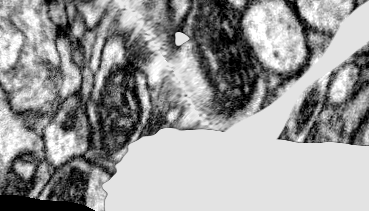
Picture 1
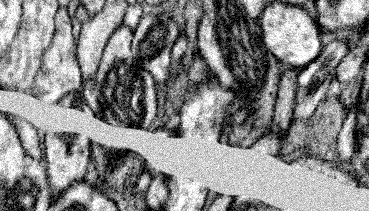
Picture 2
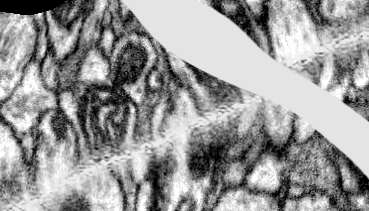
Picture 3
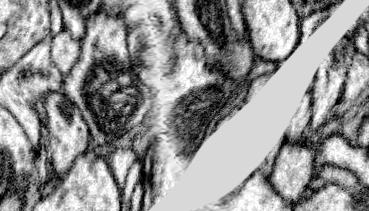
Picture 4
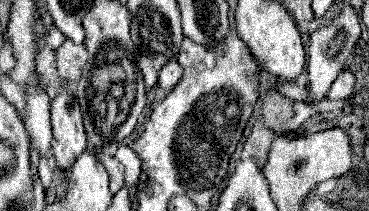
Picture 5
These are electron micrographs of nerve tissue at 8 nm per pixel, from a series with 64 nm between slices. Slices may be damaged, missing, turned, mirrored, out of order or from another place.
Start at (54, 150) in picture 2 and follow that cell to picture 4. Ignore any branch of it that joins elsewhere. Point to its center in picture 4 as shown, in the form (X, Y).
(68, 132)

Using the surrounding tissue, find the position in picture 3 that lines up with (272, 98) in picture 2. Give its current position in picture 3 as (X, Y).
(264, 122)

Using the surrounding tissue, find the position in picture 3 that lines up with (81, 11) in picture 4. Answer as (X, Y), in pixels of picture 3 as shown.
(64, 31)

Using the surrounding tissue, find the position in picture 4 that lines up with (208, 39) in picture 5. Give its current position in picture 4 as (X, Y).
(205, 26)

